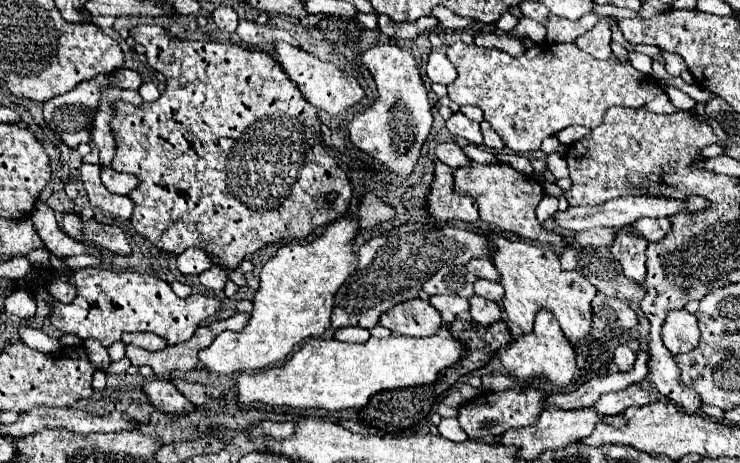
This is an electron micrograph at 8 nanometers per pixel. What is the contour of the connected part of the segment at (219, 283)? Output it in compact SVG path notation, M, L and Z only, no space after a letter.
M211 266L203 274L199 274L199 282L211 290L221 290L225 286L225 280L227 280L227 270L219 266Z

